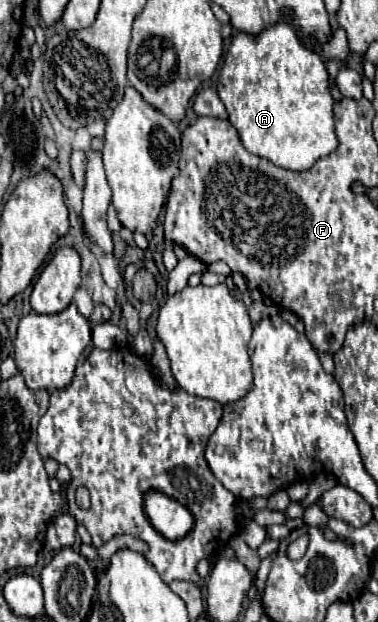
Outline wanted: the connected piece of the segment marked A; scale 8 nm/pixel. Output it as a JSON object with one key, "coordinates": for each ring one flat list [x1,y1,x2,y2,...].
{"coordinates":[[277,23,257,37,233,35,217,81,217,93,247,151,277,167,307,171,317,159,337,149,333,97,327,79,321,57,305,49,287,23]]}

